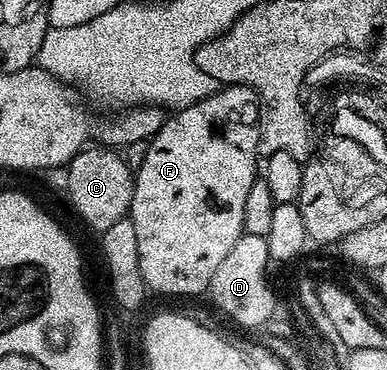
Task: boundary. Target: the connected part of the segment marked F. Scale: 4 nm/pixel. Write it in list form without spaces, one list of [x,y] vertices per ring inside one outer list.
[[[225,85],[203,101],[191,103],[188,107],[182,107],[176,113],[170,114],[163,126],[153,134],[153,138],[148,140],[147,157],[143,157],[143,165],[135,173],[133,180],[133,196],[127,217],[135,225],[135,241],[139,241],[139,269],[145,278],[145,286],[150,292],[162,291],[165,295],[197,295],[201,291],[202,294],[215,277],[215,269],[219,269],[223,257],[231,253],[231,245],[239,241],[239,237],[243,234],[243,208],[247,202],[247,193],[259,178],[257,143],[261,140],[262,122],[263,112],[256,93],[250,87]]]

